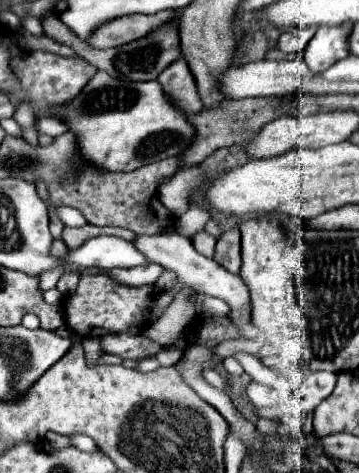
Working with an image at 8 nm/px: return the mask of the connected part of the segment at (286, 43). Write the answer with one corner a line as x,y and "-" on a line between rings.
302,26
292,28
292,30
284,32
278,38
278,46
276,48
282,50
284,54
298,54
298,52
302,52
308,46
308,42
314,36
314,32
316,32
316,28
302,28

